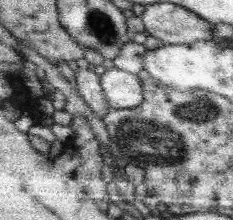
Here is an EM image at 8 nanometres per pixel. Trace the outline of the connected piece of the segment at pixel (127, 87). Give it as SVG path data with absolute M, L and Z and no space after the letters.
M113 68L110 71L104 72L104 74L101 75L101 79L110 103L110 108L106 113L110 113L113 110L136 108L144 104L146 95L143 81L140 80L138 75L134 75L134 73L128 71L122 71L122 69Z

